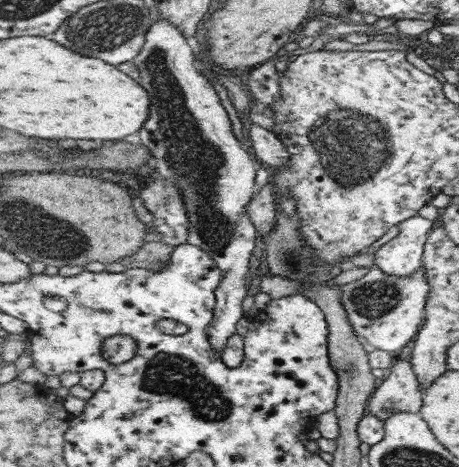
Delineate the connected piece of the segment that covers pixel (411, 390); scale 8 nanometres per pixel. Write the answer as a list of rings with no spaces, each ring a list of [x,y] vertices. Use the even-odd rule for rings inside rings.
[[[395,359],[383,382],[376,388],[368,404],[368,414],[387,422],[392,414],[410,412],[418,414],[424,400],[417,373],[410,360]]]

